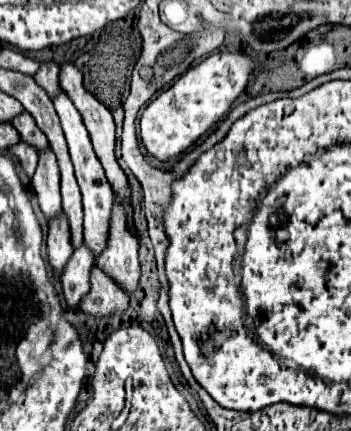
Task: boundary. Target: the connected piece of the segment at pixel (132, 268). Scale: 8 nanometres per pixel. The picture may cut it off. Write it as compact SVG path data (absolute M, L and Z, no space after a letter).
M114 197L114 211L110 221L108 247L98 257L98 267L112 277L120 289L132 295L140 281L140 261L138 261L138 241L128 231L126 211L120 197Z

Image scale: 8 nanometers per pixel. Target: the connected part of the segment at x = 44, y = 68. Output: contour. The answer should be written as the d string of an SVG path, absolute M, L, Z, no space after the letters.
M42 63L40 69L38 69L38 73L36 73L36 77L34 77L36 83L48 93L50 99L56 97L56 93L62 91L58 75L60 75L60 67L56 63Z

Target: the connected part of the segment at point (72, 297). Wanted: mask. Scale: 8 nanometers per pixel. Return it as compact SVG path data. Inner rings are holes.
M82 245L80 249L74 251L74 255L70 257L70 261L64 269L64 275L62 275L64 299L66 299L68 307L76 309L80 305L82 297L88 293L90 269L92 269L92 253L86 245Z

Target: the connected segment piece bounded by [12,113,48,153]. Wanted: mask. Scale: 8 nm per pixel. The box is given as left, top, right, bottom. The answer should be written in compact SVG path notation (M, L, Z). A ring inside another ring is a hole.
M22 113L16 117L16 121L12 121L12 125L16 127L16 131L20 133L22 141L32 145L34 149L38 149L38 153L42 153L48 147L48 139L46 135L38 129L38 125L34 123L34 119L28 113Z

